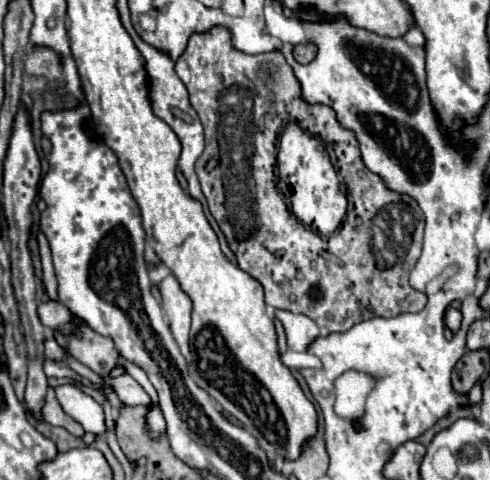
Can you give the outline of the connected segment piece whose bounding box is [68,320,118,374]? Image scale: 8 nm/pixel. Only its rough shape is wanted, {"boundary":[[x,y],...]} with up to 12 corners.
{"boundary":[[80,320],[68,338],[70,354],[96,374],[116,366],[112,340]]}

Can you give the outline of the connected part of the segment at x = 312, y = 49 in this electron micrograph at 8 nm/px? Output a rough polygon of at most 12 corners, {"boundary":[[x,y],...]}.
{"boundary":[[316,44],[294,46],[296,62],[308,64],[316,58]]}

